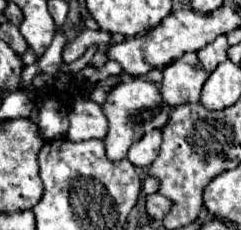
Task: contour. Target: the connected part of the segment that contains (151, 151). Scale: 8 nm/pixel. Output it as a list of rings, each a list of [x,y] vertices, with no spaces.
[[[151,130],[147,132],[141,140],[137,140],[127,154],[127,160],[135,166],[135,168],[143,168],[149,166],[157,156],[159,156],[161,144],[159,144],[159,130]]]

